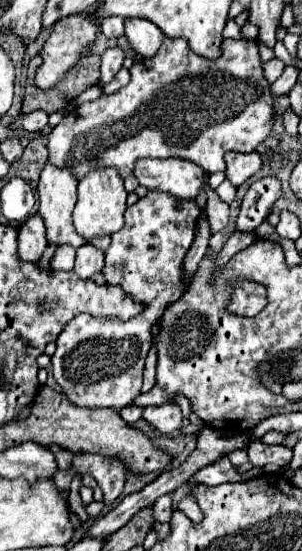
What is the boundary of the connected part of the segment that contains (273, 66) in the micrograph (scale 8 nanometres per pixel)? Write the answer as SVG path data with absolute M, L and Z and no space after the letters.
M273 59L273 61L269 61L269 63L263 63L263 69L265 69L265 79L267 79L269 83L273 83L275 79L279 79L279 75L281 75L281 71L283 71L283 67L277 67L277 59Z

